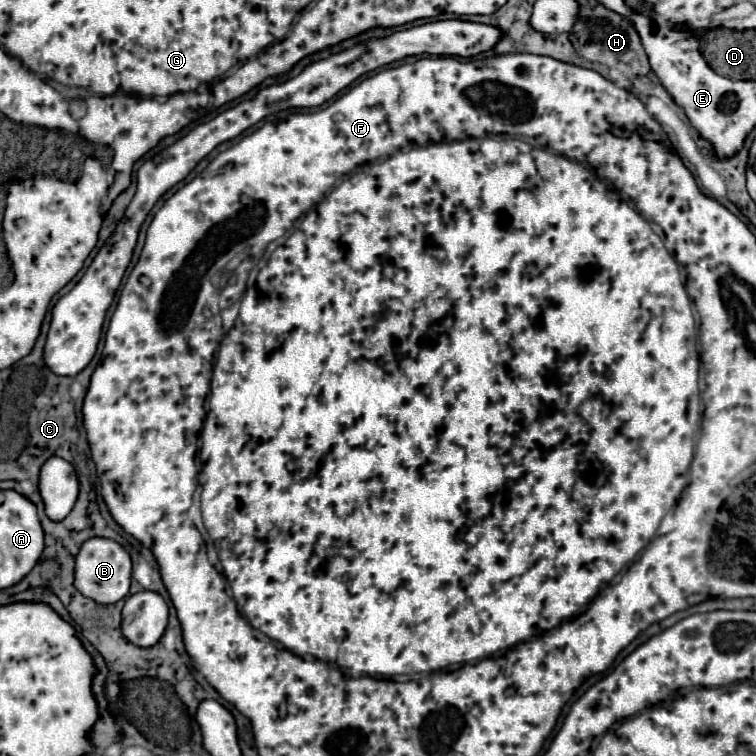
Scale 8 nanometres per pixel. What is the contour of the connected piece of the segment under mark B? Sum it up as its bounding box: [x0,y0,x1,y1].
[75,537,131,605]

